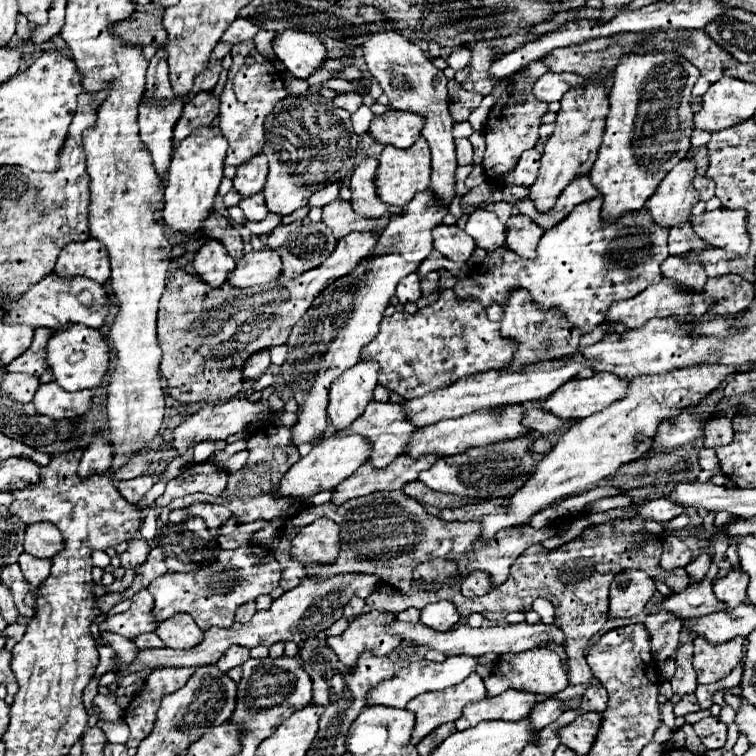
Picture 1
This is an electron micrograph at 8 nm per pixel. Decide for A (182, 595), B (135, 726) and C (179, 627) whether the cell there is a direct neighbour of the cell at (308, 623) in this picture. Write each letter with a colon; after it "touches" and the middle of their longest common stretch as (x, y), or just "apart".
A: touches (218, 627)
B: touches (175, 666)
C: touches (188, 648)

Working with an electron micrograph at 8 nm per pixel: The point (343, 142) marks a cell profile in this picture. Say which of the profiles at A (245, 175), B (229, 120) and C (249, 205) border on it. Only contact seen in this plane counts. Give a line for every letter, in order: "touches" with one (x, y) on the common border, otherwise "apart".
A: touches (268, 169)
B: touches (264, 122)
C: touches (264, 202)

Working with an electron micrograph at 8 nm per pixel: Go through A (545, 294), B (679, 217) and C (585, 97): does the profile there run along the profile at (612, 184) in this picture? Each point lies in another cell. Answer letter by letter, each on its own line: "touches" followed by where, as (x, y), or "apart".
A: touches (601, 207)
B: touches (662, 181)
C: touches (602, 136)

